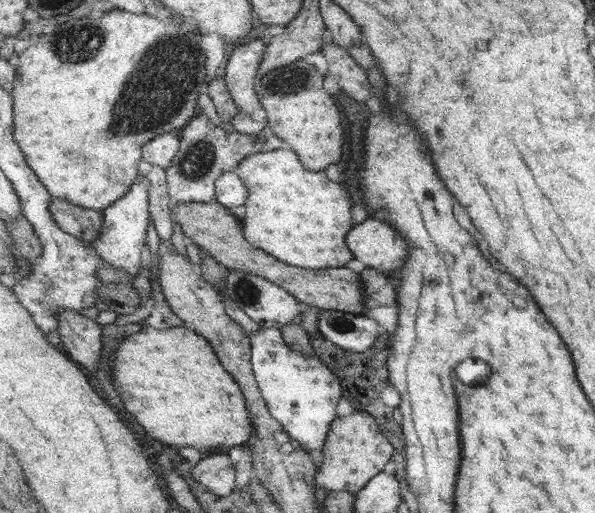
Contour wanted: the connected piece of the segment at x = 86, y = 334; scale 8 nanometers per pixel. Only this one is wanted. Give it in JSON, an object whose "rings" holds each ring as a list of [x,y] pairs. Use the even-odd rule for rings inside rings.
{"rings":[[[63,309],[59,313],[57,331],[69,357],[84,365],[90,373],[96,373],[102,359],[102,323],[99,319],[92,320],[78,311]]]}

